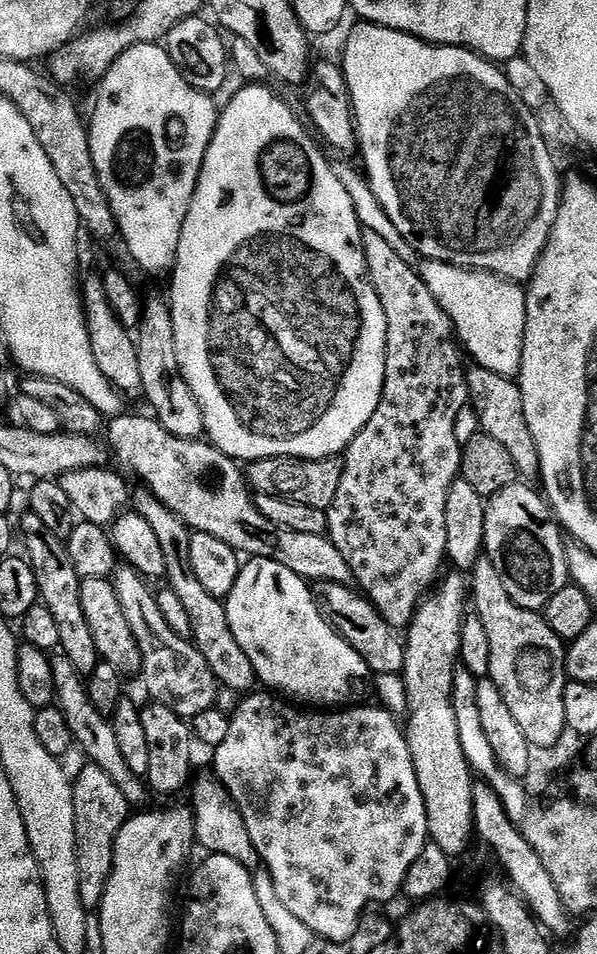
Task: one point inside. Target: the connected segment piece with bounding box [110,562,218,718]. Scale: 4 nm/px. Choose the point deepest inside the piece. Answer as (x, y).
(175, 674)

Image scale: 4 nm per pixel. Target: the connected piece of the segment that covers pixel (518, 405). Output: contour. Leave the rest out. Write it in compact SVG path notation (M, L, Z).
M476 366L468 372L468 395L471 407L476 407L476 416L484 427L481 428L483 435L502 442L503 448L510 453L510 458L514 458L517 473L539 473L540 459L534 446L534 438L530 434L530 426L526 426L519 383L515 379L499 376Z

